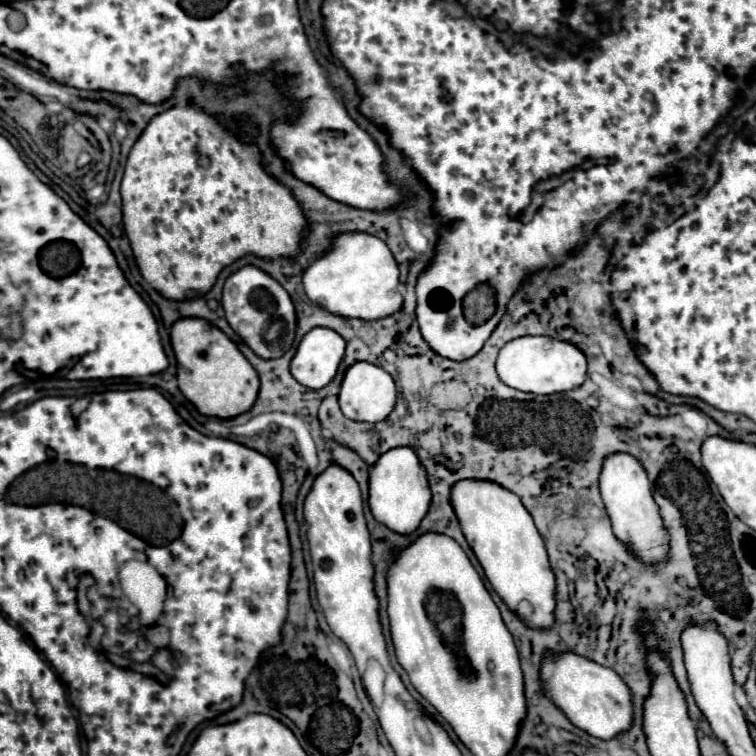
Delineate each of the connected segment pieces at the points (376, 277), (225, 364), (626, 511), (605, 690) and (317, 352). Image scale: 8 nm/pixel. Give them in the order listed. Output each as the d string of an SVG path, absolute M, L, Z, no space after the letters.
M342 233L334 239L330 253L316 259L304 271L304 289L310 301L346 319L376 321L402 309L398 291L400 271L388 245L368 233Z
M180 319L170 329L170 341L178 361L178 387L200 415L232 419L252 409L260 387L258 373L218 327L204 319Z
M614 453L606 457L602 473L600 473L600 491L602 501L606 505L608 517L612 521L614 535L628 551L636 557L636 561L644 565L666 563L670 557L668 529L664 529L664 521L660 517L660 507L652 499L652 487L646 477L644 467L628 453Z
M564 653L560 657L544 655L542 667L542 687L548 697L566 713L566 717L598 739L614 739L632 727L632 693L628 685L612 669L598 665L586 657Z
M316 327L300 341L290 371L304 387L322 389L336 377L344 349L346 341L336 331Z

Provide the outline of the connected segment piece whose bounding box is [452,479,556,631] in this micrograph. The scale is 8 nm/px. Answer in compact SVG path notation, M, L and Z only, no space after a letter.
M458 481L452 487L452 507L458 515L460 527L464 531L464 537L468 541L468 545L472 547L472 551L476 553L486 579L490 581L492 589L500 595L500 599L510 607L516 609L516 605L520 601L530 601L534 605L534 615L530 621L526 621L528 627L544 631L550 629L554 625L554 609L556 609L556 577L554 571L550 567L546 549L544 549L544 541L530 517L530 513L526 511L526 507L522 505L520 497L510 493L508 489L490 483L490 481Z

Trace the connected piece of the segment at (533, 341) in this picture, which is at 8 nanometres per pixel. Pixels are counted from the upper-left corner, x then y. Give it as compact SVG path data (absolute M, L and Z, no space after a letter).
M518 337L508 341L496 359L496 373L502 383L512 389L536 393L536 395L552 395L576 389L586 379L586 357L580 349L566 341L558 341L552 337Z

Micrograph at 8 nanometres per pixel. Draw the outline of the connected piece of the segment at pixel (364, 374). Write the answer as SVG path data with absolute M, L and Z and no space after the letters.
M360 361L346 371L338 399L340 399L340 409L348 419L378 423L384 421L396 405L396 385L394 379L384 369Z

